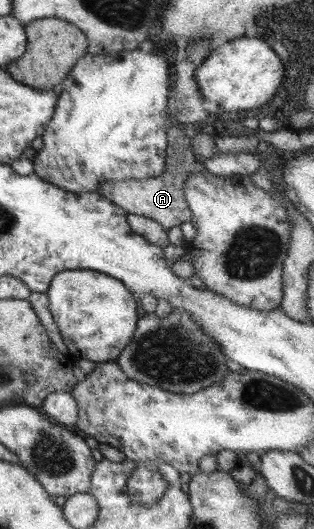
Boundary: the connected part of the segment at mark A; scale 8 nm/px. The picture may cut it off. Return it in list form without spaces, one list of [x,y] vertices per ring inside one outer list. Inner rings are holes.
[[[172,122],[167,128],[166,167],[161,175],[148,179],[103,182],[99,184],[98,193],[127,211],[127,214],[147,217],[165,228],[165,231],[191,222],[193,215],[184,197],[185,184],[191,173],[203,173],[207,168],[203,162],[197,160],[196,153],[192,150],[191,139],[181,130],[181,126]]]

